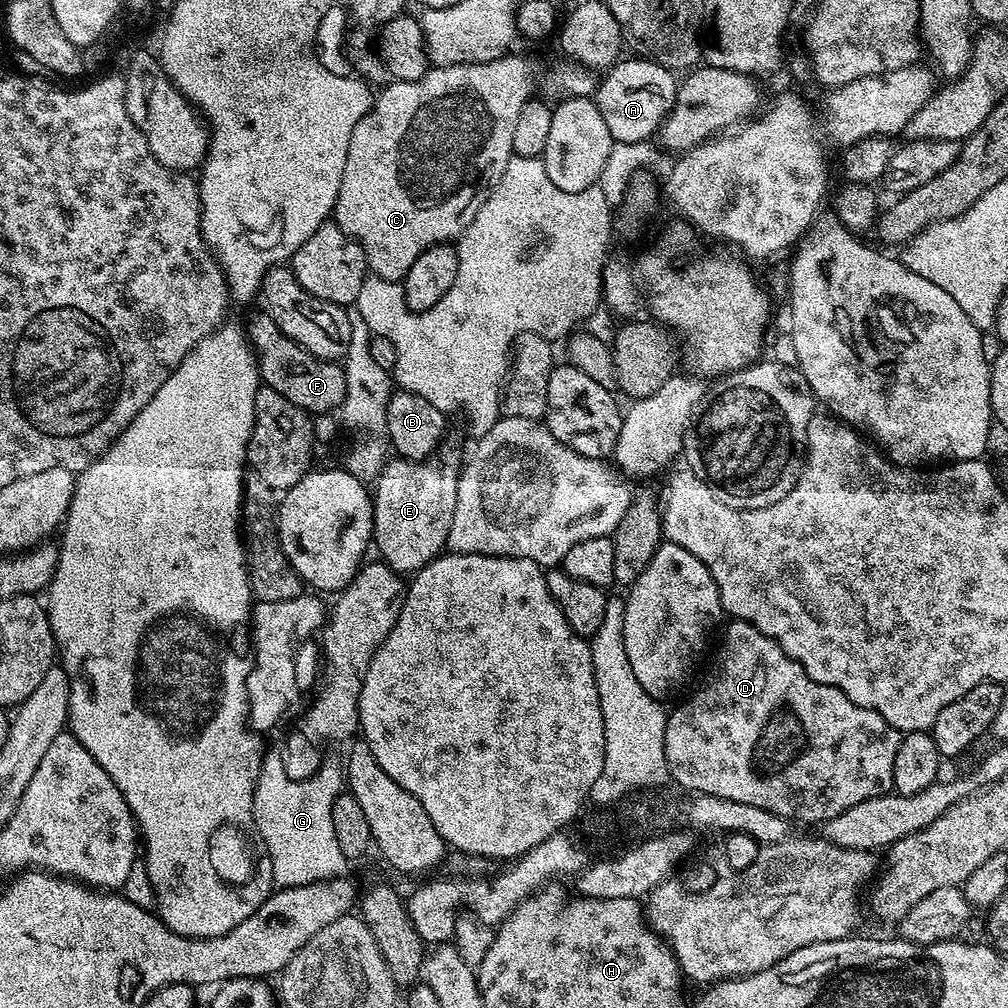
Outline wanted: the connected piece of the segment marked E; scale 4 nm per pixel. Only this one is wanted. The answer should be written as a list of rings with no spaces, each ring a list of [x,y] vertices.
[[[443,452],[433,454],[427,460],[389,459],[374,481],[374,548],[380,551],[379,559],[397,574],[415,574],[445,551],[450,522],[454,522],[454,506],[458,502],[462,456],[456,452]]]

